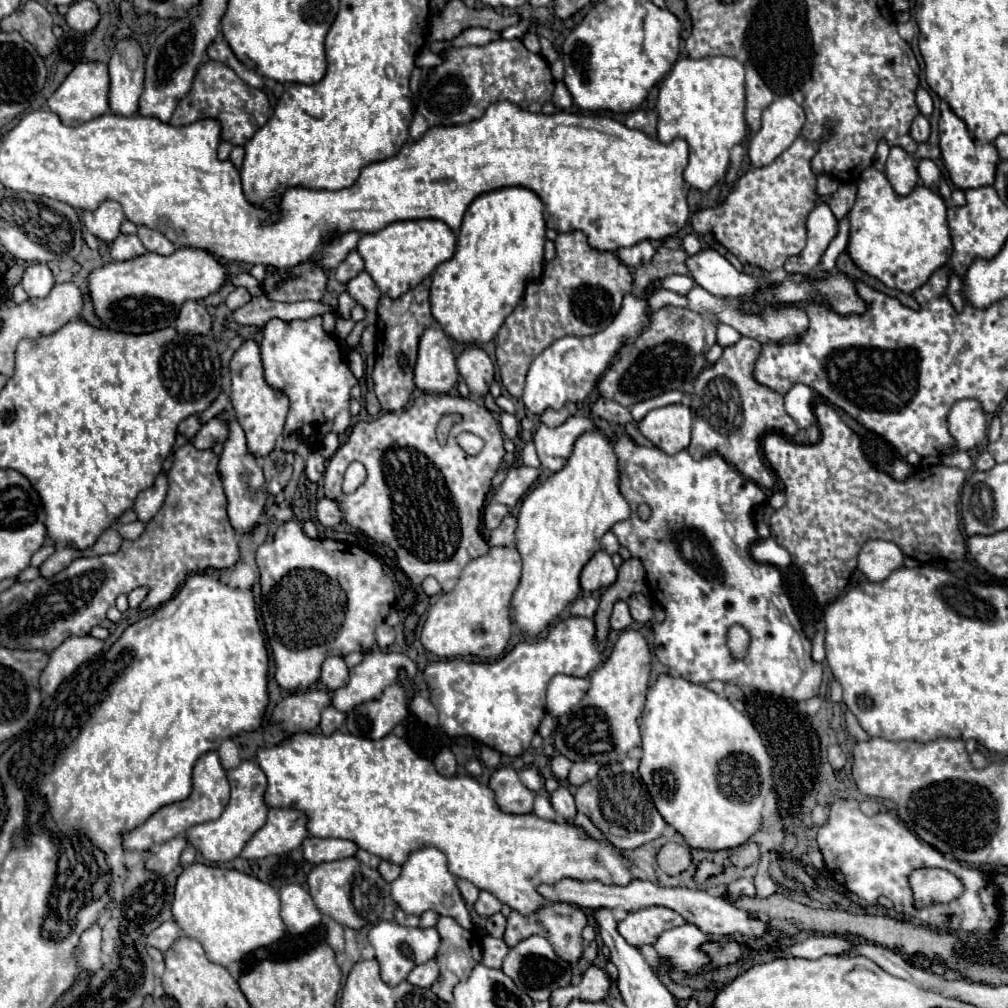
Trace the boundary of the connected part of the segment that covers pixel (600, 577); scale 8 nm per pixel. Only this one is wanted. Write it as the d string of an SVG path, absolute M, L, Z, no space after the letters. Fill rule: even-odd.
M599 550L593 554L593 558L581 570L581 588L585 592L607 588L615 582L615 576L617 576L617 570L611 562L611 556L607 552Z

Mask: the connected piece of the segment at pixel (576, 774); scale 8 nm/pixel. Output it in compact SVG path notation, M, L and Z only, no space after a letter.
M573 762L573 768L569 772L569 784L581 786L587 780L593 780L599 772L599 764L595 762Z

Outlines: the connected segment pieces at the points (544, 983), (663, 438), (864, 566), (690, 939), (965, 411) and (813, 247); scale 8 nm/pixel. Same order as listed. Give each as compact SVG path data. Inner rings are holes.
M529 936L525 940L521 940L517 946L509 948L509 954L503 960L501 970L519 986L525 988L525 992L533 998L533 1000L547 1000L553 988L559 986L567 986L571 984L571 964L561 960L551 944L543 938L543 936Z
M669 404L651 410L639 422L639 432L659 450L677 454L691 442L691 410L683 404Z
M869 540L859 552L859 570L867 580L885 580L895 568L901 568L905 554L901 548L887 540Z
M683 924L671 928L659 936L655 950L661 960L669 962L669 972L679 974L693 974L699 972L709 960L699 952L699 944L713 940L713 936L703 934L693 924Z
M975 398L959 400L949 412L949 428L955 436L957 450L971 450L979 446L987 432L987 416Z
M821 202L813 208L813 212L807 218L807 246L797 258L791 258L795 264L785 264L785 270L789 274L811 274L811 270L819 264L825 248L829 242L837 236L837 220L831 212L831 208Z

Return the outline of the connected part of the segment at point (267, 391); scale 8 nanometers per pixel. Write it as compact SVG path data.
M245 340L231 358L231 406L235 410L237 422L241 424L247 436L247 448L253 456L267 456L273 448L277 438L283 432L285 416L289 412L289 398L283 390L271 388L263 378L261 354L255 340Z

